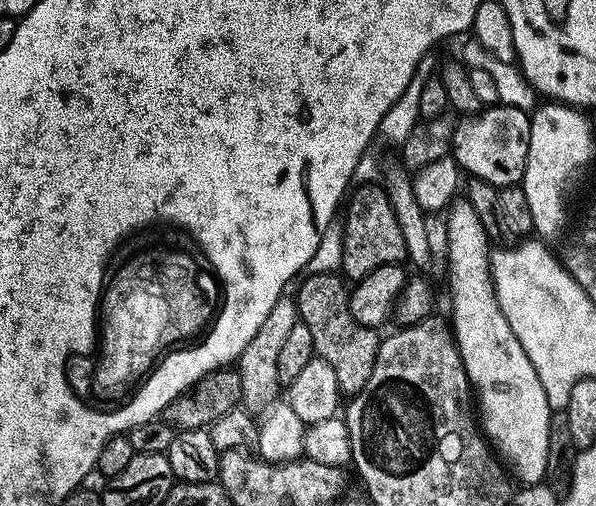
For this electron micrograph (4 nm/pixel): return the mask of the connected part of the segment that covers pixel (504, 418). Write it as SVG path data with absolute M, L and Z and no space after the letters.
M457 202L450 204L445 215L447 220L445 275L451 278L449 326L459 347L459 356L465 365L465 373L471 382L474 398L477 400L477 418L484 436L497 452L498 458L512 472L515 470L523 478L524 484L535 485L542 480L539 478L546 473L547 467L549 468L549 433L553 408L545 397L545 389L541 389L541 377L537 377L537 369L533 369L533 361L529 361L525 349L521 349L521 341L517 341L517 333L513 333L495 296L495 282L491 276L493 247L489 242L487 230L481 225L471 202Z

